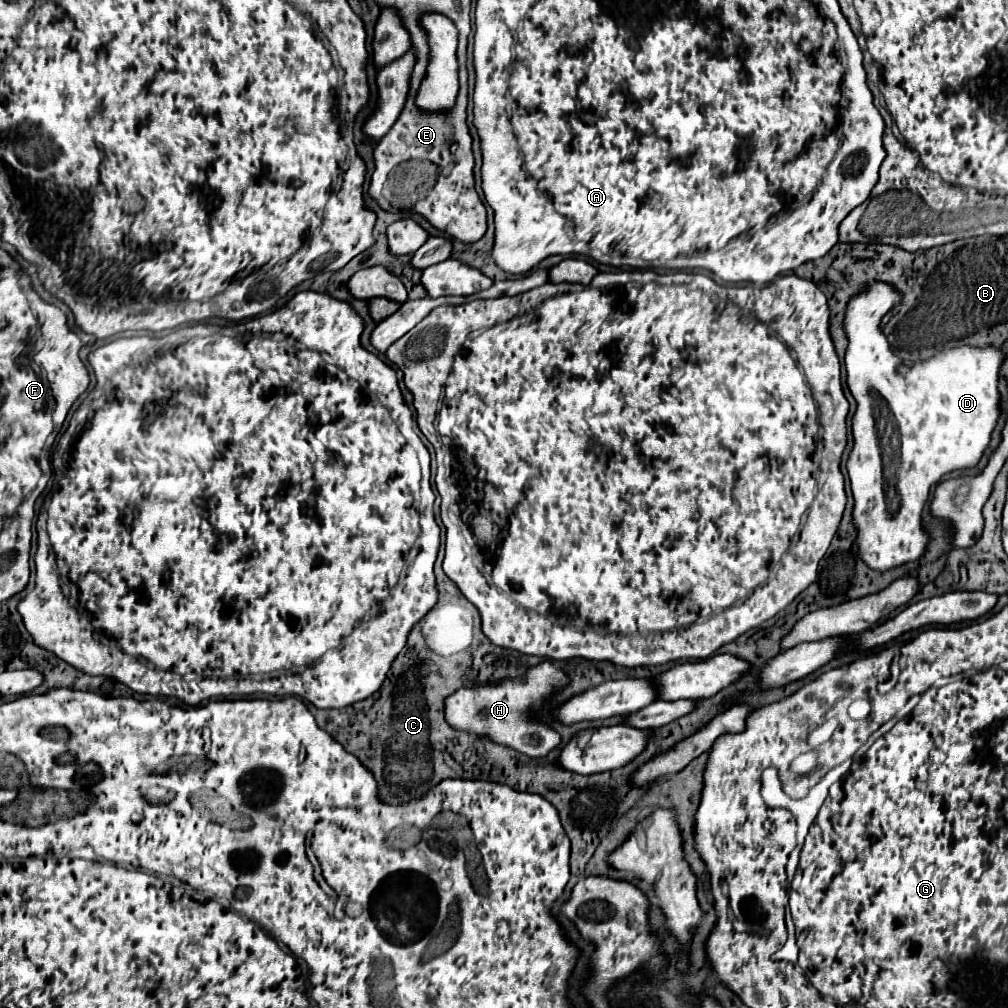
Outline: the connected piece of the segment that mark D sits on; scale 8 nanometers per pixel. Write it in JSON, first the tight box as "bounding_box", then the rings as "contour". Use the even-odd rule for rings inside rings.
{"bounding_box":[843,281,1003,571],"contour":[[[869,281],[867,287],[853,295],[847,303],[847,309],[845,309],[845,319],[843,319],[843,331],[847,335],[847,349],[845,349],[845,367],[847,367],[847,385],[849,385],[849,391],[851,395],[855,397],[857,401],[857,409],[855,409],[855,415],[853,415],[853,421],[851,421],[851,429],[853,429],[853,449],[849,453],[849,459],[847,459],[847,473],[849,473],[849,479],[851,479],[851,491],[853,491],[853,499],[855,499],[855,505],[853,505],[853,525],[857,529],[857,549],[859,549],[859,557],[863,557],[863,563],[867,563],[867,567],[871,567],[873,571],[887,571],[887,569],[893,569],[893,567],[899,567],[903,563],[909,563],[909,561],[917,561],[929,541],[931,541],[931,535],[929,531],[925,529],[925,523],[923,523],[923,507],[929,499],[929,489],[933,485],[937,485],[947,473],[951,471],[961,471],[961,469],[973,469],[977,467],[979,459],[983,457],[985,449],[989,447],[991,443],[991,433],[1001,417],[1001,395],[999,395],[999,369],[1003,365],[1003,349],[999,347],[971,347],[971,345],[963,345],[957,348],[945,349],[933,356],[927,361],[916,362],[913,367],[905,365],[903,361],[897,361],[897,353],[891,349],[889,341],[887,341],[887,335],[883,335],[883,329],[881,329],[881,319],[883,315],[887,315],[889,311],[893,311],[899,303],[903,303],[903,293],[899,289],[895,289],[893,285],[889,283],[883,283],[883,281]],[[879,421],[883,421],[885,425],[893,421],[893,427],[895,427],[895,433],[899,435],[899,447],[903,447],[903,451],[899,451],[899,447],[887,457],[883,453],[883,447],[881,447],[881,429]]]}

